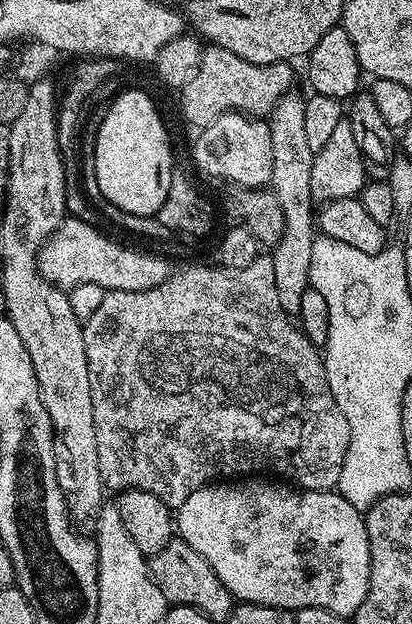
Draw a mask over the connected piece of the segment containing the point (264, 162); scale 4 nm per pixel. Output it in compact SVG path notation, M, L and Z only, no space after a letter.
M226 113L213 123L202 126L191 153L195 161L211 177L232 181L235 187L261 189L270 186L273 174L273 150L270 127L266 120L245 113Z

